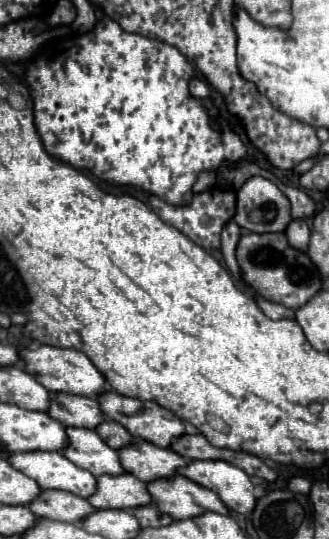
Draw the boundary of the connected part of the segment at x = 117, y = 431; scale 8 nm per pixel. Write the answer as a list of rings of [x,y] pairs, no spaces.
[[[104,421],[104,423],[100,423],[100,427],[96,427],[94,429],[102,439],[104,439],[104,443],[108,443],[108,447],[112,447],[112,449],[120,449],[122,445],[126,445],[126,443],[132,443],[132,435],[120,425],[120,423],[116,423],[116,421]]]

